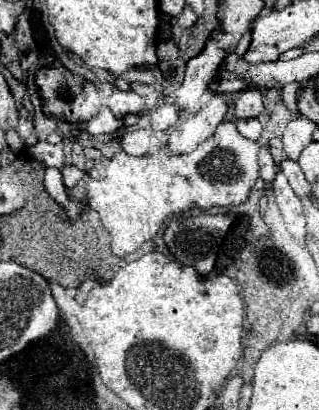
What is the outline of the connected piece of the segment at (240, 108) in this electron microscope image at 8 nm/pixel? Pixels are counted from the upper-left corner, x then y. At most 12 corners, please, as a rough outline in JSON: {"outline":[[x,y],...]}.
{"outline":[[243,91],[235,99],[237,117],[259,117],[263,93]]}

